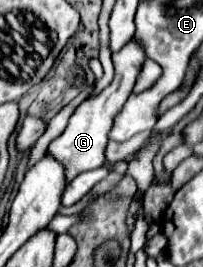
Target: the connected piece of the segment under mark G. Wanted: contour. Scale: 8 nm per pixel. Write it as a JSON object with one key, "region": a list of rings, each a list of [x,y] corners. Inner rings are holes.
{"region":[[[129,41],[121,51],[113,53],[113,65],[115,65],[115,79],[113,83],[97,97],[93,99],[87,99],[83,101],[75,113],[71,115],[69,119],[69,125],[65,127],[65,131],[53,139],[49,143],[49,149],[47,153],[57,159],[59,163],[63,163],[65,167],[65,181],[67,185],[79,175],[79,173],[85,173],[85,171],[91,171],[91,169],[97,169],[105,163],[105,145],[107,145],[107,133],[109,129],[113,127],[113,117],[121,111],[123,103],[127,101],[127,97],[131,95],[133,91],[133,85],[135,85],[135,79],[137,79],[137,73],[141,69],[145,61],[145,53],[143,49],[135,43],[135,41]]]}

